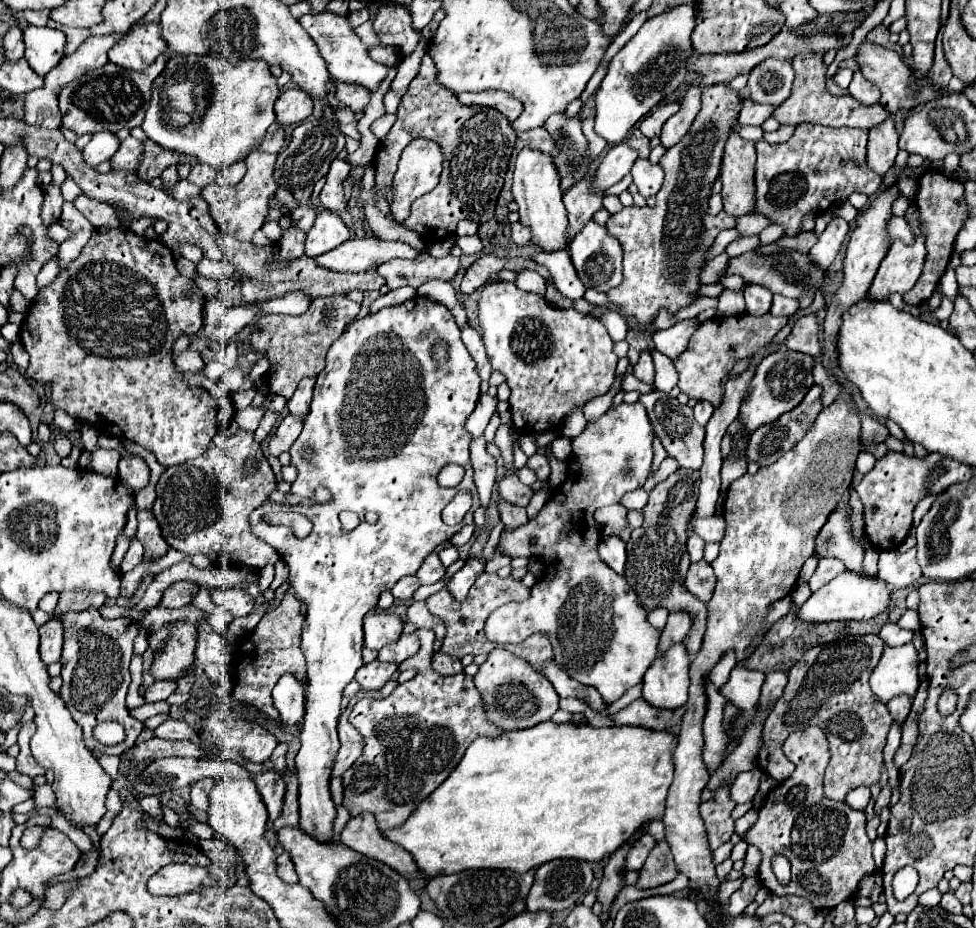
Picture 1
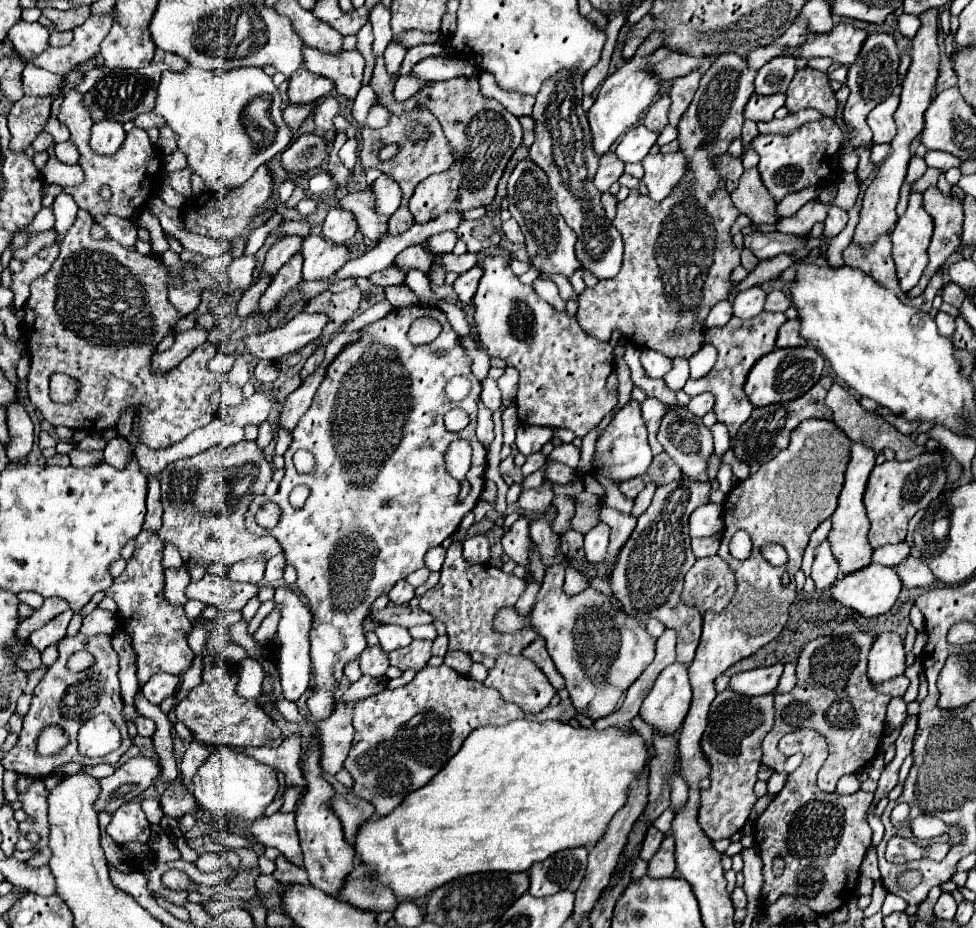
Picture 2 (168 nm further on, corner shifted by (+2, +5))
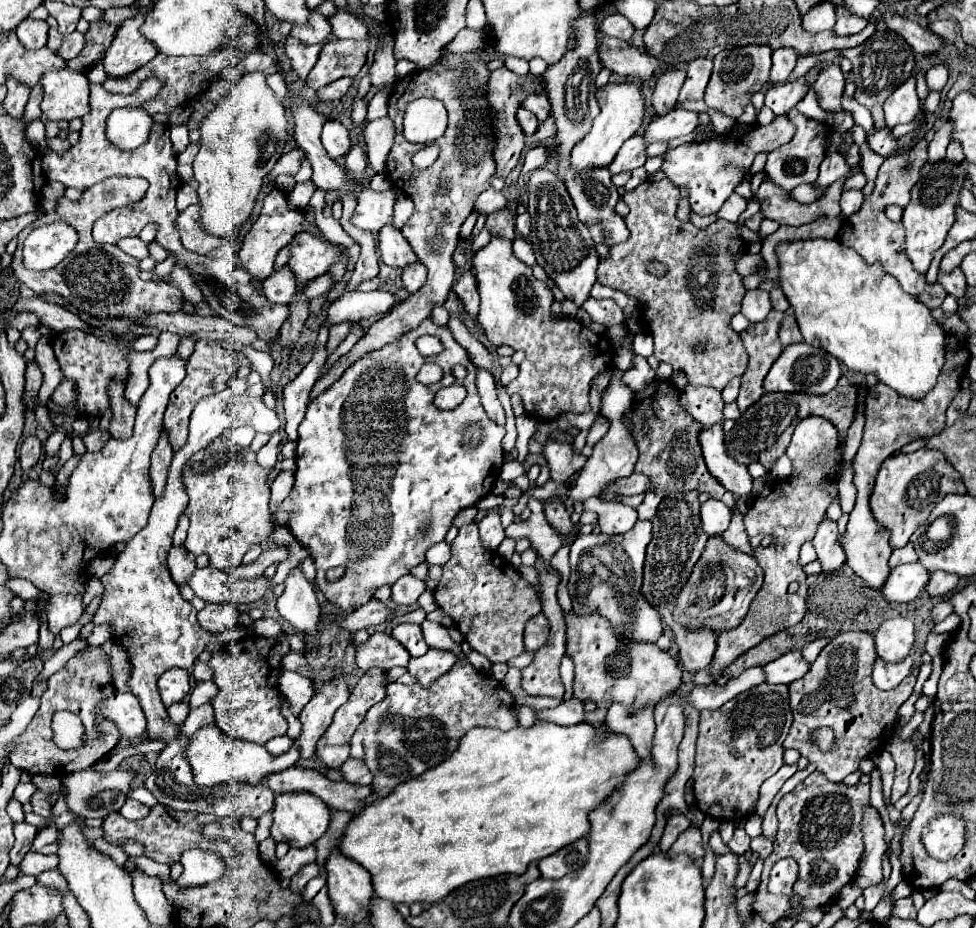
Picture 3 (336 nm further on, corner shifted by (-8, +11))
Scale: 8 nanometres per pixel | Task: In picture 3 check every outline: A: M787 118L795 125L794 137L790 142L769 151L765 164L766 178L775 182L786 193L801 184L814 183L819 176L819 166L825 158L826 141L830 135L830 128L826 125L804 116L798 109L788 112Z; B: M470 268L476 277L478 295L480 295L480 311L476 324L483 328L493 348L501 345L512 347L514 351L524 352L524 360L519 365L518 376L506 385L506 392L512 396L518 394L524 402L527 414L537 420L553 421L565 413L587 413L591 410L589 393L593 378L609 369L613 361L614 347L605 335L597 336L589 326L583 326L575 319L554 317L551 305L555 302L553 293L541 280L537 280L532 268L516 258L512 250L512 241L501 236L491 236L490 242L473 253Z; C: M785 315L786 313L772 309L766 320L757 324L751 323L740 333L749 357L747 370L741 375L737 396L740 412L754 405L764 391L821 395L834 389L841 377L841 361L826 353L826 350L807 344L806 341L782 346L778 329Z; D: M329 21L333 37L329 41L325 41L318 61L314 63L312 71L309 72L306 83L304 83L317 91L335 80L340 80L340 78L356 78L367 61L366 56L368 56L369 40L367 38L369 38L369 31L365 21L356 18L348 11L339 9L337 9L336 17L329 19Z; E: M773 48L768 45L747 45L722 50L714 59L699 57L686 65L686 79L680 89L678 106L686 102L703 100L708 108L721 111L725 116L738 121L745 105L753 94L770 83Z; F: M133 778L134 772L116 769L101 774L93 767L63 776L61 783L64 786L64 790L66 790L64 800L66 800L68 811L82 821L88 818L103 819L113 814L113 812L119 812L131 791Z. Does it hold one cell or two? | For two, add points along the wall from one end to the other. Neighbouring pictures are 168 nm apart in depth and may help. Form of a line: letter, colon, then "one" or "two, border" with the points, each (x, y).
A: one
B: one
C: two, border (784, 346), (763, 379), (762, 387), (765, 390)
D: two, border (333, 37), (350, 38), (367, 39)
E: two, border (713, 59), (712, 70), (705, 87), (703, 99)
F: one

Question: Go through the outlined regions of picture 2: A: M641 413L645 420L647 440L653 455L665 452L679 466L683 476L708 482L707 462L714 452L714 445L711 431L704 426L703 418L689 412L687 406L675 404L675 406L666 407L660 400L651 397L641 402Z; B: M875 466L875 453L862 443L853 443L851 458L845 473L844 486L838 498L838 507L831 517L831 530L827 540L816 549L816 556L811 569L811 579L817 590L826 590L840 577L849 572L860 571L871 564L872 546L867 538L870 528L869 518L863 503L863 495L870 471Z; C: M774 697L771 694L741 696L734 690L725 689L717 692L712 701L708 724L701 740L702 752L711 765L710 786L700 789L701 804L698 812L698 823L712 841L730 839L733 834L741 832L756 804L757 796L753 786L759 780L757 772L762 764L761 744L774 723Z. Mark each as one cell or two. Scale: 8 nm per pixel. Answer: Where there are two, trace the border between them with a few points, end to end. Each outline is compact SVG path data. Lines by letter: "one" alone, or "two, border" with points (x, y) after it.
A: two, border (666, 407), (656, 431), (657, 442), (664, 451)
B: two, border (828, 539), (832, 554), (836, 558), (841, 573)
C: one

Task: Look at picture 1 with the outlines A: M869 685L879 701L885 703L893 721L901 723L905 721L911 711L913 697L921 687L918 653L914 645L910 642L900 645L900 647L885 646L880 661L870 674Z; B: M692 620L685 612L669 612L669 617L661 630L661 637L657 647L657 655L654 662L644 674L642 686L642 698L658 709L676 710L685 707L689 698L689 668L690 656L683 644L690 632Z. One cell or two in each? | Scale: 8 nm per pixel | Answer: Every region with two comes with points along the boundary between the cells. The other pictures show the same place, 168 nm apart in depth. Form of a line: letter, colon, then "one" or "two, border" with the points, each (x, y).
A: two, border (912, 698), (903, 693), (892, 696), (884, 702)
B: two, border (682, 643), (674, 644), (663, 655), (656, 658)

